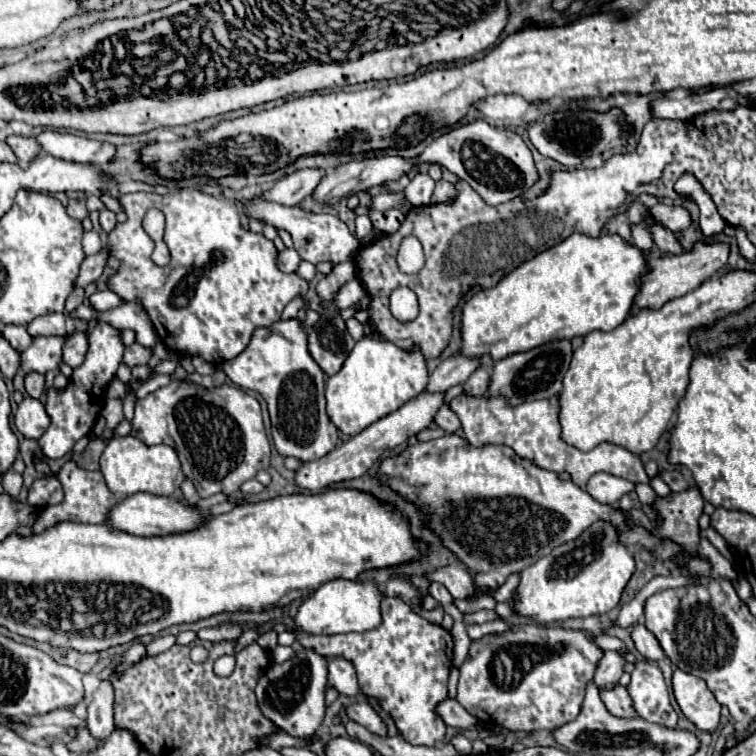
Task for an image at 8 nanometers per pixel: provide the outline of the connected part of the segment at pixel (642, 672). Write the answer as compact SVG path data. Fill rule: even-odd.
M637 661L635 671L631 673L631 683L627 691L641 719L663 727L671 727L671 729L677 727L677 713L671 707L663 673L655 663Z

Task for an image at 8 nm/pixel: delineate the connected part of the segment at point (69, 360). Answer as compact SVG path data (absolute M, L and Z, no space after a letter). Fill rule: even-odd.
M75 333L63 345L63 363L67 363L69 367L79 367L85 359L85 353L87 353L87 335Z

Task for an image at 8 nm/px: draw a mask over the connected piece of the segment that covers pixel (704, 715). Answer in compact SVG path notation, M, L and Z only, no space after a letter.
M675 669L673 673L673 693L675 699L683 711L683 715L705 733L715 733L719 727L719 713L721 705L713 697L713 693L707 689L705 681L689 675L681 669Z

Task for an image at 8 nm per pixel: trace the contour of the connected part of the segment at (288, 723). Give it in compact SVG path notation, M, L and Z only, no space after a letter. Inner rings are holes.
M299 649L297 655L285 663L277 663L265 671L255 687L257 705L261 713L283 733L299 739L309 739L319 729L325 715L325 687L327 687L327 659L313 649Z

